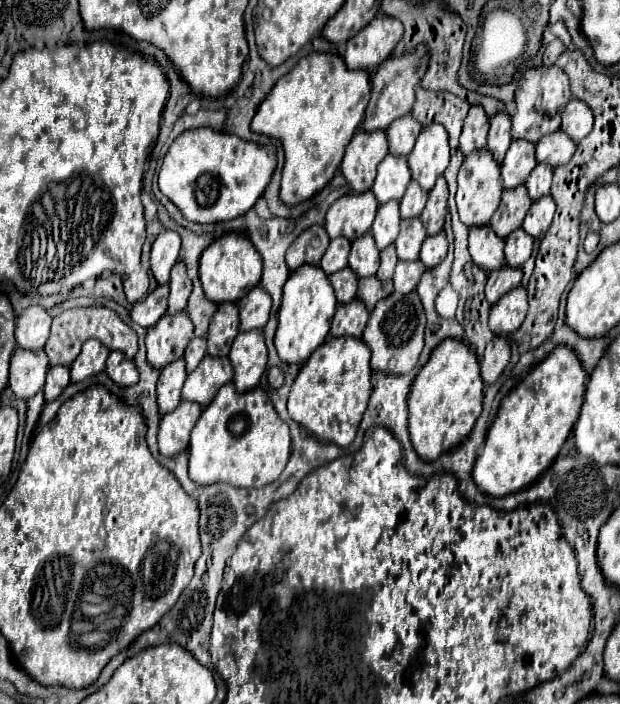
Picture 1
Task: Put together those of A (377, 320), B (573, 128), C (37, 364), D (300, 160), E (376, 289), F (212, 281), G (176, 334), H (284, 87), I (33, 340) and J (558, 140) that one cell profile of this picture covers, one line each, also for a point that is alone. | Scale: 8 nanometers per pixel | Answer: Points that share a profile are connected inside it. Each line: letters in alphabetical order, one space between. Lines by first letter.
A
B
C
D H
E
F
G
I
J

